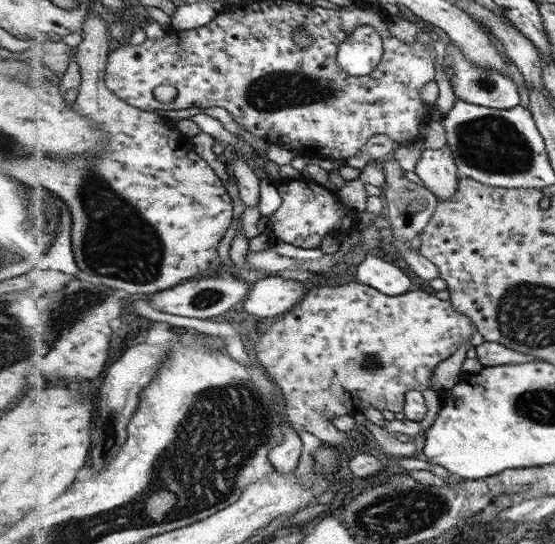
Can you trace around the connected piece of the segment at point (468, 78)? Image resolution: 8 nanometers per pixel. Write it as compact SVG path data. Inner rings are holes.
M441 34L442 38L447 42L446 53L452 59L453 79L450 84L454 89L454 95L459 99L471 103L473 105L481 105L493 109L511 109L519 105L519 89L515 87L515 83L509 77L501 75L499 71L489 71L484 67L475 67L466 57L465 54L451 41L449 37Z

